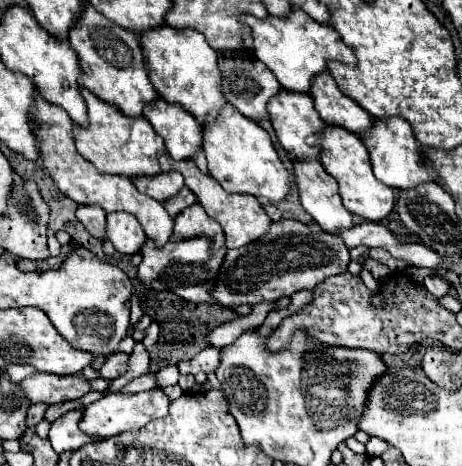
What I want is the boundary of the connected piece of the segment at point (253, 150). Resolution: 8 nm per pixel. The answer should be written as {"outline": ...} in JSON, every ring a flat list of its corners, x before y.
{"outline":[[225,105,215,123,203,125,203,151,209,161,209,173,229,191,239,195,253,195,267,203,281,203,291,191,291,173,279,159,267,131,255,121,247,119,235,107]]}

